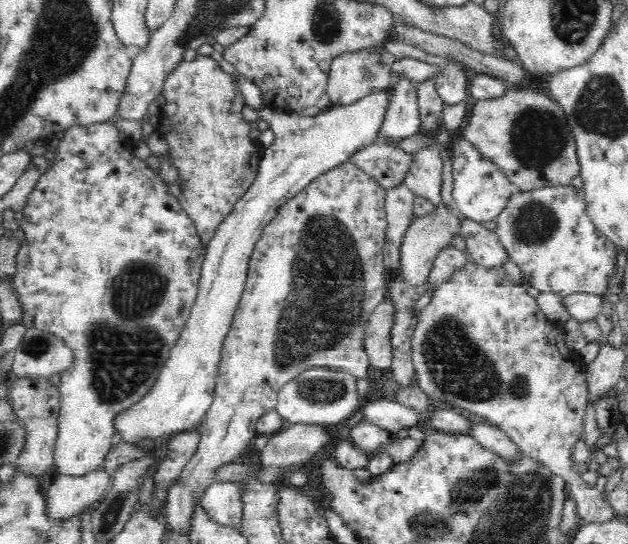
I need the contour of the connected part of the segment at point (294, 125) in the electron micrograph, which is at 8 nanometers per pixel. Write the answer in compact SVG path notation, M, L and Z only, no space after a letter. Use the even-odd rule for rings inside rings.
M394 84L377 88L349 105L332 105L316 117L273 113L265 107L255 110L259 119L269 124L272 144L263 149L251 185L233 204L233 209L205 245L195 303L152 388L139 401L118 411L112 419L114 433L124 442L163 441L201 423L213 401L222 343L242 296L250 257L263 229L275 219L284 203L301 193L317 177L353 160L359 149L380 141L380 128L394 94Z

